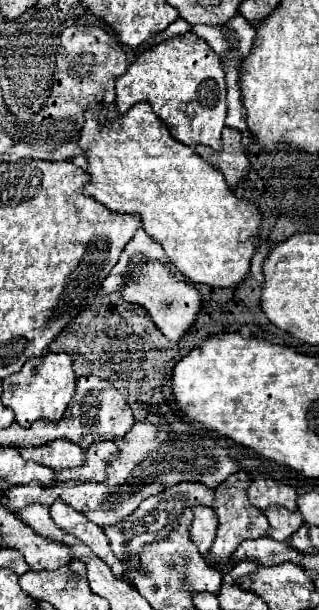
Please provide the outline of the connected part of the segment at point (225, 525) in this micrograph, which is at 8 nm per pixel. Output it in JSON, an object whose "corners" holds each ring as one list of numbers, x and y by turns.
{"corners":[[239,470,235,474,231,474,223,484,219,484,215,488,215,504,213,504,213,508,215,508,219,526,217,526,217,536,215,536,213,548,207,554,207,560,209,560,209,566,211,568,215,568,215,566,223,566,223,568,229,566,233,562,235,548,243,540,263,538,263,536,269,534,267,516,247,500,247,488,249,488,249,484,251,484,249,474,243,472,243,470]]}

